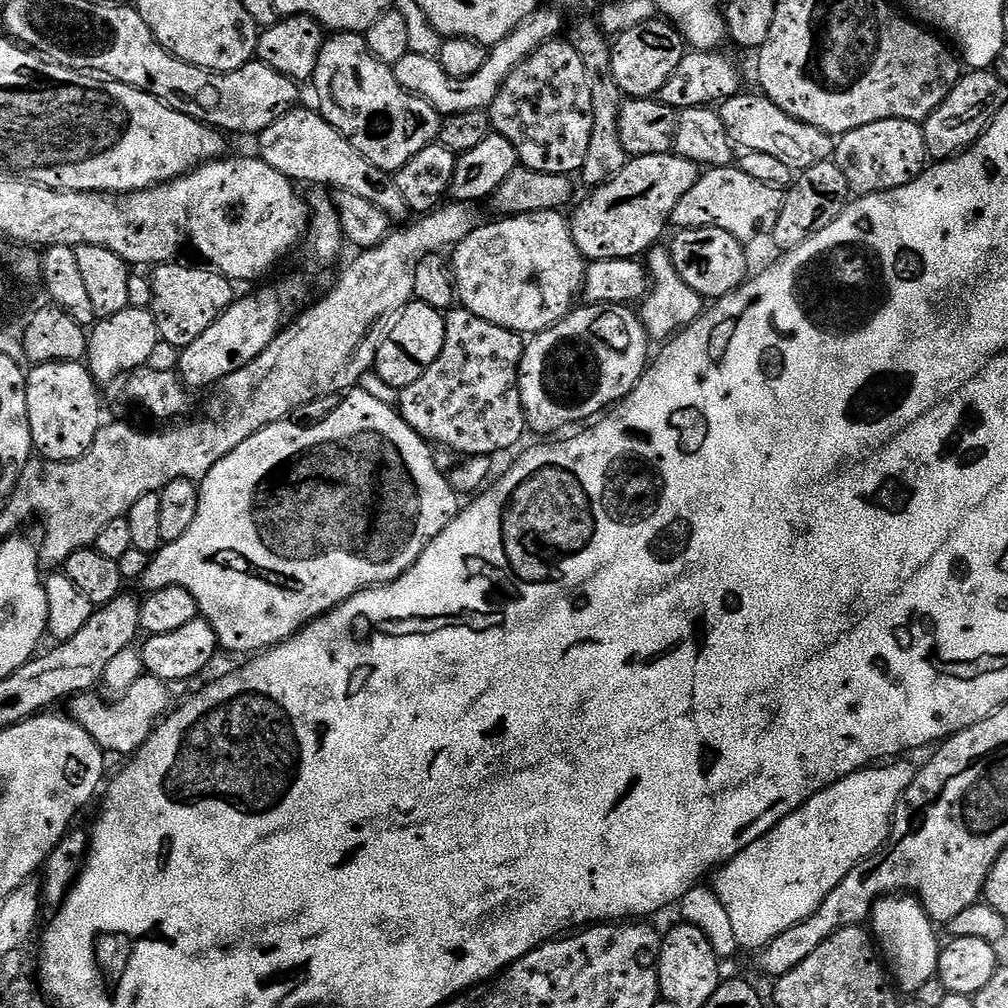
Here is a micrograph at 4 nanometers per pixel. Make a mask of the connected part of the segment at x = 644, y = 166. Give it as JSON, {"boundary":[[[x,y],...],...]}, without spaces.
{"boundary":[[[672,152],[631,157],[622,174],[618,174],[618,178],[614,178],[609,184],[603,184],[600,188],[591,189],[587,193],[588,197],[580,205],[579,203],[575,205],[576,213],[571,213],[572,237],[578,250],[584,255],[585,261],[606,258],[630,260],[643,257],[649,249],[661,243],[660,235],[663,234],[664,227],[669,227],[674,206],[682,202],[682,194],[686,194],[686,190],[694,186],[700,175],[702,175],[701,165]]]}

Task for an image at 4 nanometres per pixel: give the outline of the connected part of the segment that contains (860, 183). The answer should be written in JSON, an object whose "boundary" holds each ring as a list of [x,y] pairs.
{"boundary":[[[883,120],[858,126],[858,130],[850,130],[836,140],[834,153],[835,164],[846,174],[849,193],[857,197],[906,186],[924,173],[929,160],[924,129],[914,120]]]}

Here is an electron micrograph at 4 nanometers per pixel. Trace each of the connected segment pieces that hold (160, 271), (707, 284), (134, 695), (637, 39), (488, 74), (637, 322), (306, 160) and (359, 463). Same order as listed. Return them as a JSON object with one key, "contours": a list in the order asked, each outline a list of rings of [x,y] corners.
{"contours":[[[[173,262],[157,264],[151,269],[152,306],[151,313],[156,317],[156,325],[161,340],[170,346],[182,349],[190,346],[194,338],[199,338],[212,323],[229,308],[234,299],[233,281],[223,276],[211,266],[191,268],[188,264]]],[[[686,228],[675,233],[677,236],[670,243],[674,270],[694,290],[709,301],[715,302],[726,294],[736,291],[745,280],[749,279],[748,256],[745,245],[734,234],[717,228]]],[[[147,674],[140,676],[130,690],[115,702],[105,698],[99,691],[91,690],[79,692],[77,696],[67,701],[67,711],[73,720],[76,720],[94,738],[94,742],[105,753],[117,752],[123,758],[131,757],[150,738],[157,724],[164,719],[169,711],[168,704],[169,685],[156,676]]],[[[653,18],[619,33],[612,44],[614,78],[628,98],[652,98],[666,86],[670,74],[678,70],[686,51],[683,36],[667,19]]],[[[537,10],[533,12],[532,15],[527,16],[527,18],[524,19],[524,21],[522,21],[510,35],[506,38],[502,38],[502,42],[491,45],[488,57],[486,58],[486,64],[478,70],[478,74],[474,74],[470,78],[462,78],[461,80],[458,78],[450,78],[450,74],[446,74],[446,70],[442,70],[439,59],[430,56],[419,56],[413,52],[409,52],[406,58],[402,58],[397,64],[392,65],[392,73],[398,78],[398,82],[407,92],[414,94],[418,98],[422,98],[426,102],[430,102],[430,106],[434,106],[434,110],[440,113],[441,117],[462,114],[463,112],[469,112],[470,110],[483,112],[494,102],[494,98],[498,94],[498,90],[502,90],[502,84],[506,82],[506,78],[510,78],[512,71],[514,71],[533,50],[538,46],[542,46],[548,40],[555,40],[561,35],[561,13],[555,10],[547,11],[548,12]]],[[[623,304],[573,307],[567,318],[559,320],[544,332],[536,333],[524,345],[520,359],[520,397],[525,425],[531,431],[533,428],[536,432],[556,432],[571,424],[583,425],[619,404],[642,378],[644,369],[650,363],[648,344],[650,345],[648,331],[631,307]]],[[[304,107],[291,108],[285,116],[278,118],[278,122],[274,122],[274,126],[266,126],[266,130],[258,137],[259,159],[274,166],[274,170],[278,170],[287,180],[299,182],[301,185],[303,185],[302,183],[329,184],[332,190],[349,192],[358,198],[366,198],[366,202],[374,202],[374,206],[378,206],[378,210],[382,210],[382,214],[386,214],[389,221],[396,222],[396,220],[404,219],[407,221],[410,213],[406,206],[406,198],[402,198],[402,190],[398,190],[395,175],[374,166],[374,162],[370,162],[370,158],[362,158],[362,154],[358,154],[358,150],[354,150],[354,146],[350,146],[347,138],[338,130],[334,130],[334,126],[330,126],[330,122],[326,122],[326,118],[321,116],[315,107]]],[[[358,386],[343,393],[340,405],[329,414],[325,420],[317,424],[308,424],[303,428],[293,422],[268,424],[258,430],[246,442],[242,442],[214,470],[210,470],[199,481],[200,497],[198,498],[198,518],[178,538],[178,542],[165,544],[159,552],[149,559],[148,569],[142,577],[142,584],[148,592],[157,592],[166,586],[183,586],[194,594],[200,607],[200,616],[214,626],[217,645],[228,652],[248,652],[259,654],[295,636],[297,632],[319,616],[325,616],[342,602],[346,602],[354,594],[365,588],[375,588],[381,584],[390,584],[399,578],[403,572],[410,570],[414,562],[446,530],[446,526],[456,516],[458,511],[458,497],[450,486],[447,475],[437,466],[436,456],[429,441],[419,436],[412,427],[400,416],[393,405],[378,402],[378,398],[363,392]]]]}

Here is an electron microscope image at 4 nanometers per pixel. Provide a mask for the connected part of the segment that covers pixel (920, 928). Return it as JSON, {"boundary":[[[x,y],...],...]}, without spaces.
{"boundary":[[[893,894],[872,907],[870,932],[878,945],[879,955],[901,993],[914,994],[936,975],[942,940],[936,937],[937,925],[926,914],[919,899],[912,894]]]}

